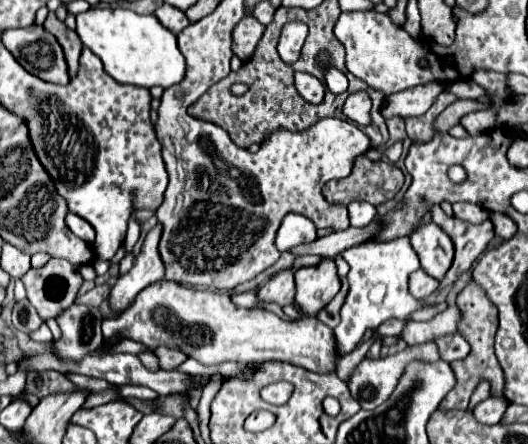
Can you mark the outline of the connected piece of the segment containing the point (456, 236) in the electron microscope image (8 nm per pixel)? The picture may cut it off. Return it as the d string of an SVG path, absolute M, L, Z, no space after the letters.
M432 207L430 209L432 221L444 231L448 233L448 237L454 243L454 261L452 267L448 269L446 277L440 281L440 285L452 285L456 281L456 277L464 271L468 271L472 267L472 263L476 261L476 257L480 257L480 253L486 249L488 241L494 237L494 227L492 221L486 219L478 225L460 221L456 217L448 217L440 207Z

